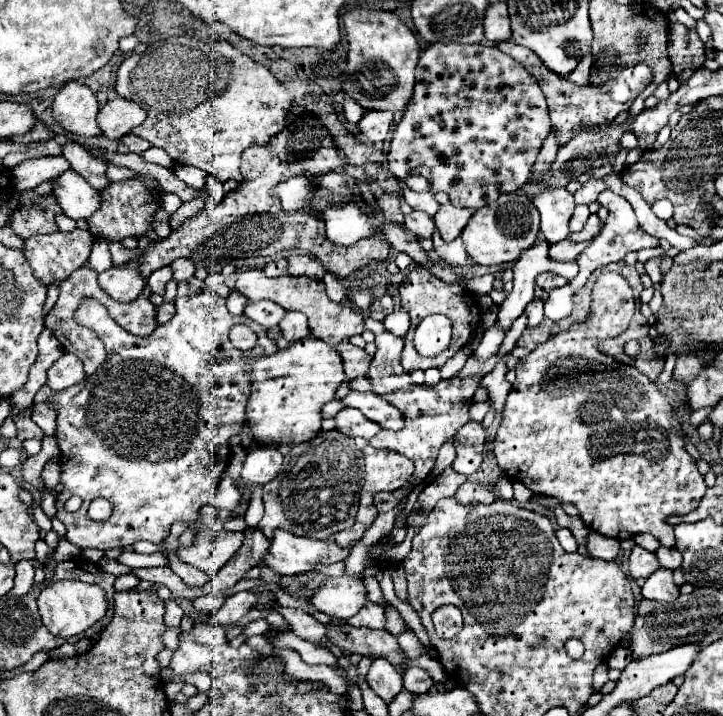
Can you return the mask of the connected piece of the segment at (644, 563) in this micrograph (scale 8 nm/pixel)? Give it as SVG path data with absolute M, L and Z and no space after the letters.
M634 546L632 554L630 554L630 576L634 580L636 578L648 578L658 568L660 568L660 562L658 562L656 554L652 554L640 546Z

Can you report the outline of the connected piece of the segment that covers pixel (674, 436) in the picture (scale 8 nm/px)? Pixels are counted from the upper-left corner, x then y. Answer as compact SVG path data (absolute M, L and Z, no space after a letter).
M604 272L598 276L598 280L594 282L594 288L592 288L592 304L590 304L590 314L586 318L586 322L582 324L574 324L554 336L548 338L548 342L540 344L536 350L532 350L528 356L520 358L518 364L516 364L516 382L512 386L512 392L508 394L508 400L506 400L506 410L502 412L502 422L500 422L500 428L498 428L498 434L494 438L494 456L498 460L498 466L512 478L512 480L518 480L522 482L532 494L548 494L548 496L554 496L558 500L566 500L566 502L574 502L576 508L578 508L578 514L580 518L584 520L584 524L588 528L592 528L594 532L598 534L604 534L604 536L610 536L610 538L616 538L616 540L626 540L626 538L632 538L636 534L652 534L660 540L662 546L666 548L672 548L674 546L674 528L666 522L666 518L670 516L684 516L688 512L692 512L702 496L706 494L706 484L704 484L704 478L702 474L698 472L696 468L696 462L692 460L692 456L686 452L684 448L684 432L682 432L682 420L680 416L676 416L676 410L674 406L668 402L668 398L656 388L656 384L642 372L638 372L636 368L632 366L626 366L626 364L620 364L616 362L614 358L602 354L598 350L598 342L604 340L604 338L612 338L612 336L618 336L623 333L629 326L630 320L632 320L635 312L634 294L628 280L618 274L618 272Z

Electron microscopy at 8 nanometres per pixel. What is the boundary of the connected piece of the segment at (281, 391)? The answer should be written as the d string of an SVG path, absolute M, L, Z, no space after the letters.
M304 338L268 358L256 358L250 366L252 366L252 394L246 404L244 422L250 426L250 434L256 444L262 446L300 444L312 440L322 432L322 406L334 398L336 388L344 382L342 358L330 344L318 338Z

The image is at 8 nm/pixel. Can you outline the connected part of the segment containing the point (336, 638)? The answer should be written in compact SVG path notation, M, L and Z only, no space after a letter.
M336 620L336 626L328 626L328 632L328 638L342 652L352 652L368 658L386 658L396 668L406 664L406 656L398 646L396 636L386 630L352 628L346 622Z

